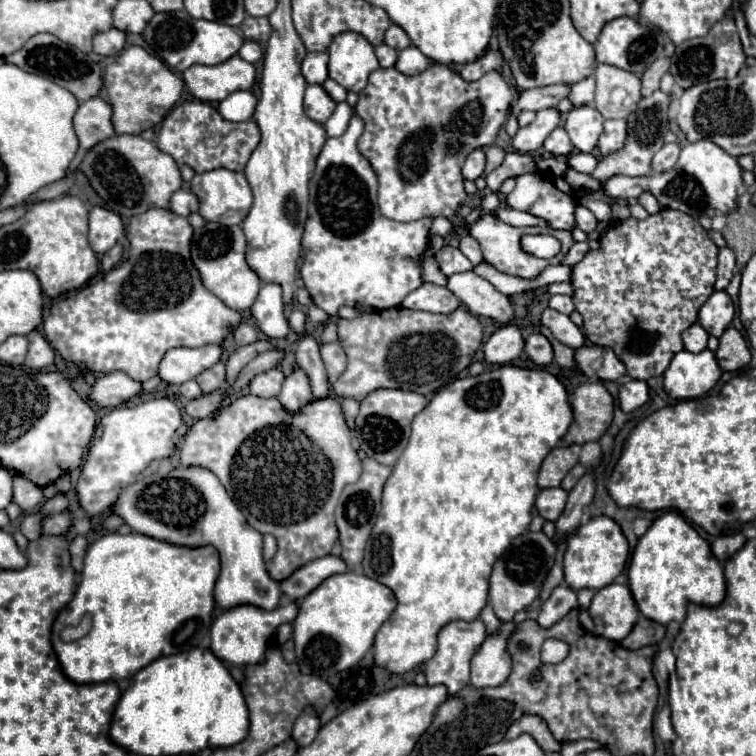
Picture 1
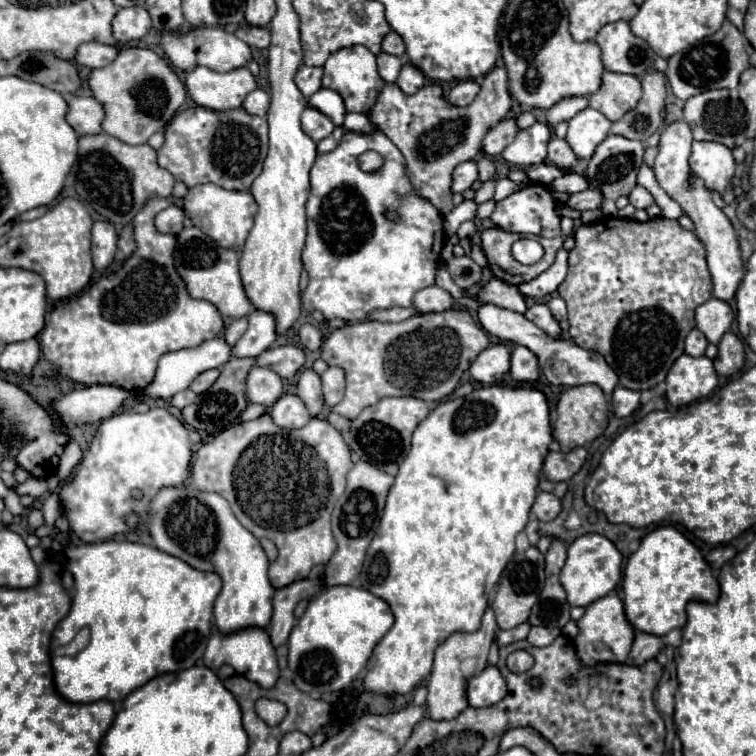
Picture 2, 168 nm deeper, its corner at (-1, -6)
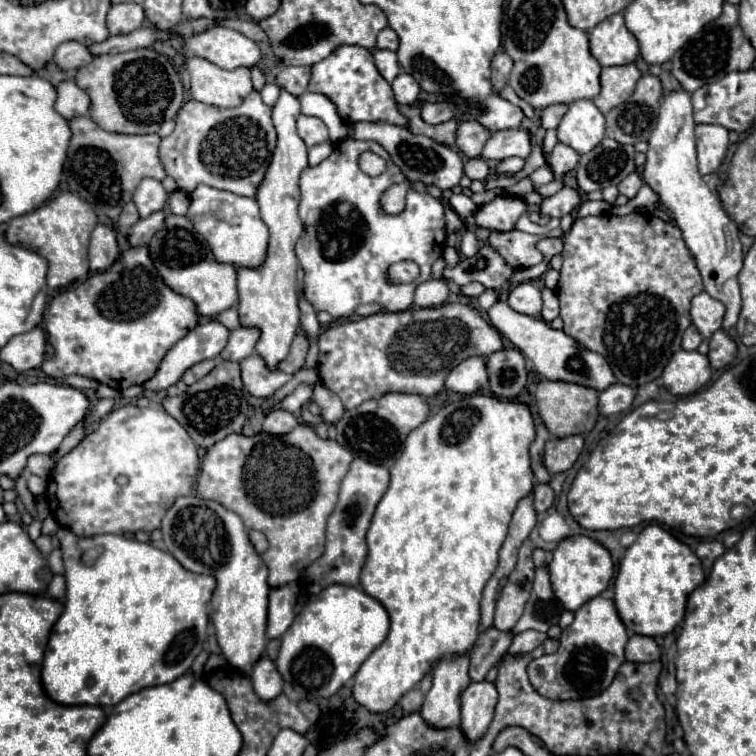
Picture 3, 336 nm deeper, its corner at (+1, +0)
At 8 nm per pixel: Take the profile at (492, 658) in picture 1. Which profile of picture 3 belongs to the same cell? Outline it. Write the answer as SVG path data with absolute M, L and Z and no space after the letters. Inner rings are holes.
M488 680L472 682L462 692L462 730L470 740L480 738L490 726L498 702L496 686Z

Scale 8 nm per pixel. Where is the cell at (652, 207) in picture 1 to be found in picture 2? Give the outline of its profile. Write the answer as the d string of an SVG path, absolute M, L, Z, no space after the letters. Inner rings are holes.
M636 186L636 188L630 192L628 200L630 200L630 204L636 206L636 208L648 208L648 206L654 204L650 192L646 192L646 188L642 188L642 186Z

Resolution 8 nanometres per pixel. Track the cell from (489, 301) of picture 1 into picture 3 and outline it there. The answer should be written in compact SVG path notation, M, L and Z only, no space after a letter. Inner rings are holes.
M496 302L490 310L490 324L504 334L514 346L518 346L522 350L522 354L526 358L530 358L534 368L548 380L564 380L564 382L574 382L574 384L582 384L582 386L590 386L596 388L598 392L606 390L610 384L616 382L612 368L608 366L606 358L584 348L582 344L578 344L572 336L568 336L564 330L554 330L550 328L550 324L546 324L540 318L532 318L526 314L520 314L516 310L512 310L506 302Z

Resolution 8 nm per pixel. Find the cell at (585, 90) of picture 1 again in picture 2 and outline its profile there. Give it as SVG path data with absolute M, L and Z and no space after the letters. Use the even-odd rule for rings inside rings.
M574 96L574 98L564 98L558 104L554 104L552 108L548 108L544 112L548 126L556 126L560 122L568 122L572 116L576 116L580 110L584 110L588 106L588 100L584 96Z

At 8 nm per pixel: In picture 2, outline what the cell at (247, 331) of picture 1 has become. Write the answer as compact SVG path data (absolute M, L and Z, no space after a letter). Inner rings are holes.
M244 316L244 318L238 318L238 320L232 320L232 322L226 326L226 330L224 330L226 342L228 342L230 346L234 346L234 344L238 342L238 338L246 332L246 328L248 328L248 318L246 318L246 316Z

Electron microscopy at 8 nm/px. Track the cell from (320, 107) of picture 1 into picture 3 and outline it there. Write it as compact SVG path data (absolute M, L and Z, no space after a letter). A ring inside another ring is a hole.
M304 114L298 116L298 134L306 142L308 148L328 140L326 124L320 118L314 118L314 116L304 116Z

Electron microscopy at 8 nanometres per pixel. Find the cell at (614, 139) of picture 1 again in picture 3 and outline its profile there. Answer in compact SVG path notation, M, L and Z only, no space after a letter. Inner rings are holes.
M604 138L594 150L580 156L580 162L576 168L576 180L580 190L592 192L592 190L604 190L606 186L612 186L612 184L618 186L628 174L636 170L634 156L636 156L636 150L632 144L620 144L614 138Z

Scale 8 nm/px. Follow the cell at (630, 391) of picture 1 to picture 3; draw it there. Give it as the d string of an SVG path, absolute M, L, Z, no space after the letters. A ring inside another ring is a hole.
M612 384L608 390L600 392L600 400L598 400L598 410L604 416L612 416L618 412L624 412L632 406L634 400L634 390L630 386L624 384Z

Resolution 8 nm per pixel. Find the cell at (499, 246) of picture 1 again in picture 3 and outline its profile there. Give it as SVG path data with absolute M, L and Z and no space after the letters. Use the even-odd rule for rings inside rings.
M510 230L510 232L492 232L488 238L488 244L498 250L500 256L504 256L506 264L512 266L514 270L530 268L542 262L542 254L534 248L540 236L526 234L520 230Z

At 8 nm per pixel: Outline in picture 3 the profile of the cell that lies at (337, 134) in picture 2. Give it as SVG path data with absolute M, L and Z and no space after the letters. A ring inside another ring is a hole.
M326 140L326 142L322 142L322 144L316 144L316 146L312 146L310 148L310 152L308 152L308 160L310 160L310 164L314 166L314 164L320 164L324 158L328 158L330 156L330 152L332 152L332 142L330 140Z

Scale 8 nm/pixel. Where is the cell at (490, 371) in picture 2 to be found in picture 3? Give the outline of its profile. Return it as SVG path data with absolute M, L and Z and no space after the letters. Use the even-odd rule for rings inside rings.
M470 356L462 360L446 378L446 388L458 394L474 394L488 384L486 356Z

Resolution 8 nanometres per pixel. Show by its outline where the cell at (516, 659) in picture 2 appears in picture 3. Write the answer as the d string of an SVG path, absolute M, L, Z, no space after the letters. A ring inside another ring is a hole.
M596 596L578 608L574 622L564 628L560 636L560 650L556 654L536 658L528 664L530 682L542 696L552 700L596 696L612 684L616 670L624 662L626 642L628 632L620 622L614 600Z

